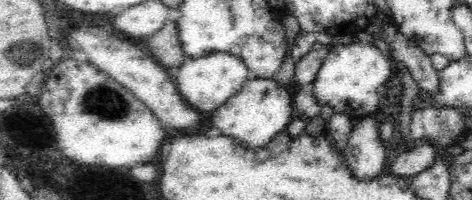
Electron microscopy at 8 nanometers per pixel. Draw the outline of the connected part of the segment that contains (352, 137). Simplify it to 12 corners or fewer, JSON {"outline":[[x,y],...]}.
{"outline":[[372,113],[353,123],[344,158],[371,181],[386,164],[387,142]]}

